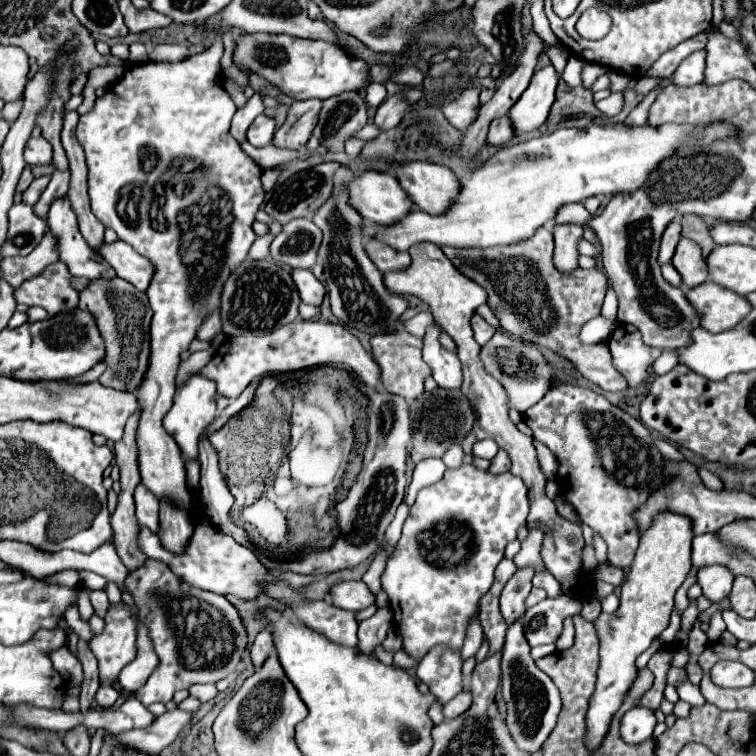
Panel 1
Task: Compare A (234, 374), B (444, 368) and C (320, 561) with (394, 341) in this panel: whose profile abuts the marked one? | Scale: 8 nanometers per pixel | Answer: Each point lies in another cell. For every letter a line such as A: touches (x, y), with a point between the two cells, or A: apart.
A: touches (379, 367)
B: touches (423, 357)
C: touches (396, 395)

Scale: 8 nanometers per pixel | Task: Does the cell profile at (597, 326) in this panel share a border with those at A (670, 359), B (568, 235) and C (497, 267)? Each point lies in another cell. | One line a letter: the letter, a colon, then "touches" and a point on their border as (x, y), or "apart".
A: apart
B: apart
C: touches (581, 329)

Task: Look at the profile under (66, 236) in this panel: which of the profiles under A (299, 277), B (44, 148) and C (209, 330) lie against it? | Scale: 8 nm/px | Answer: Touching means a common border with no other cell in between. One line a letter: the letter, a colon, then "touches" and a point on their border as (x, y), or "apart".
A: apart
B: apart
C: apart

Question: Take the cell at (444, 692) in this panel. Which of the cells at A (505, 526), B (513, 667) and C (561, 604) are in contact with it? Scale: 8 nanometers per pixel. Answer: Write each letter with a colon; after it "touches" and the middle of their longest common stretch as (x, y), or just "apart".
A: touches (436, 646)
B: apart
C: apart

